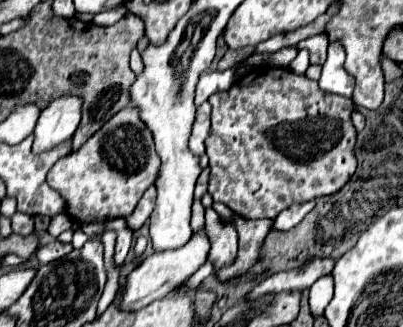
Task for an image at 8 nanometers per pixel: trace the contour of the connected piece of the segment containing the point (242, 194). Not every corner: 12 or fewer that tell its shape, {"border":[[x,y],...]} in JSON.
{"border":[[261,66],[213,94],[209,194],[277,218],[357,168],[353,100]]}

